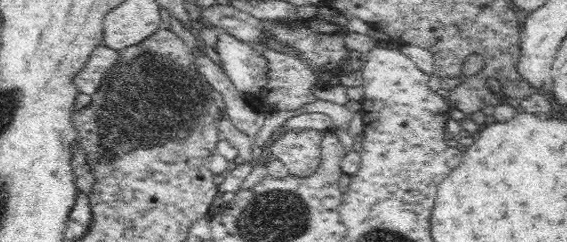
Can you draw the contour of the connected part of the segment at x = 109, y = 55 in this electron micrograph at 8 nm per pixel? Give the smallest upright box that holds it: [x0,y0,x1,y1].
[74,45,119,96]

